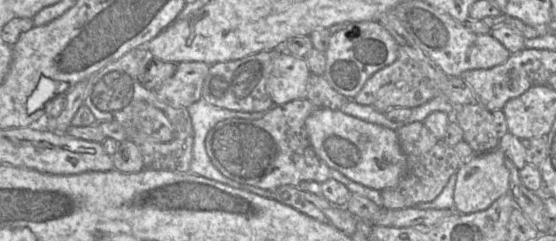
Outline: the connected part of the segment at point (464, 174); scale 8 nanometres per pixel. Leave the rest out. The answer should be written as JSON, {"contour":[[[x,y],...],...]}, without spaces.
{"contour":[[[500,149],[484,154],[475,154],[456,172],[454,209],[460,214],[472,214],[486,210],[493,202],[509,191],[510,172],[505,165],[505,155]]]}

